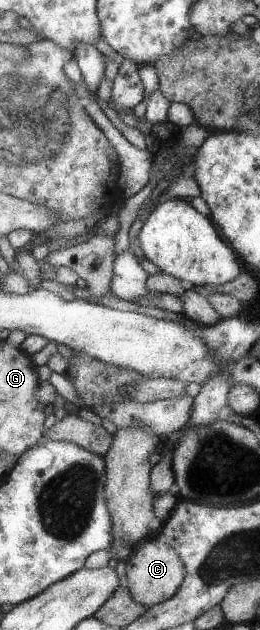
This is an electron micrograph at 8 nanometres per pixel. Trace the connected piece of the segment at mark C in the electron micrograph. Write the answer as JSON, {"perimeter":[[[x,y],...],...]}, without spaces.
{"perimeter":[[[153,537],[131,550],[130,557],[126,560],[126,576],[134,600],[151,608],[172,598],[187,578],[187,565],[182,562],[182,556],[174,550],[174,546],[164,545]]]}

